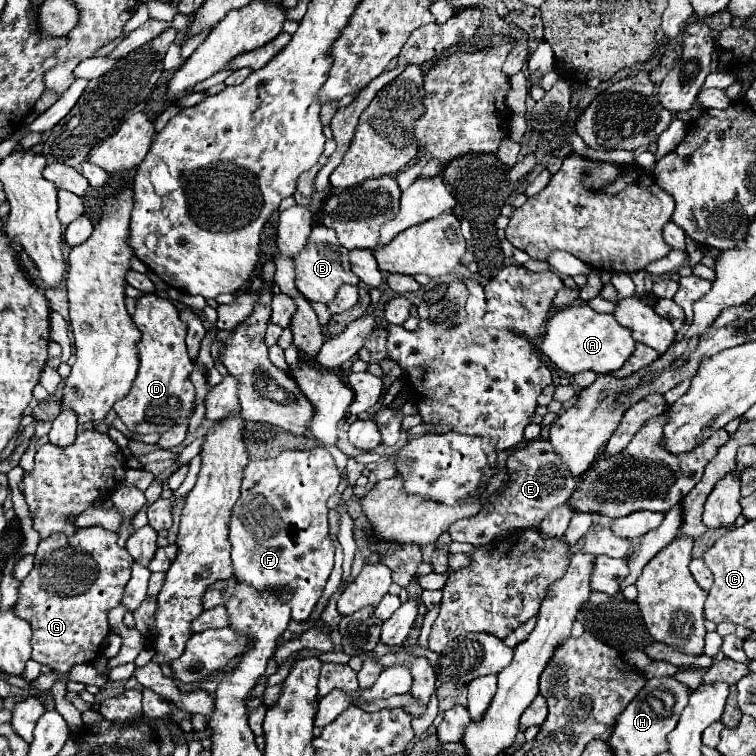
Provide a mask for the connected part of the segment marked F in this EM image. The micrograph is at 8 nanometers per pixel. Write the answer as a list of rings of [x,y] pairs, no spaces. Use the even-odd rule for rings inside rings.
[[[314,447],[308,451],[282,451],[274,459],[252,461],[244,471],[242,495],[236,501],[230,517],[230,543],[234,575],[248,581],[252,587],[276,589],[294,587],[292,591],[292,619],[306,621],[316,601],[320,599],[326,579],[334,567],[334,543],[328,537],[328,507],[326,501],[336,493],[340,475],[334,459],[326,447]]]

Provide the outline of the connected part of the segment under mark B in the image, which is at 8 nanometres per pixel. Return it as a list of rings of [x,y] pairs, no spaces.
[[[316,225],[308,237],[306,249],[296,257],[296,287],[310,303],[330,303],[340,285],[350,283],[358,285],[358,279],[350,271],[348,249],[344,249],[336,237],[336,233],[324,225]]]

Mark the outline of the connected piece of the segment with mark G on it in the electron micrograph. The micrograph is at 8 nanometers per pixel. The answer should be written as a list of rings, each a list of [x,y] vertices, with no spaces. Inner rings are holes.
[[[86,527],[74,535],[42,539],[34,553],[34,569],[18,587],[14,613],[32,627],[32,659],[60,675],[52,685],[52,694],[55,709],[64,717],[71,733],[80,733],[84,723],[81,713],[66,699],[66,675],[74,665],[98,659],[102,639],[110,631],[108,611],[120,605],[134,563],[116,539],[118,535],[104,527]]]

